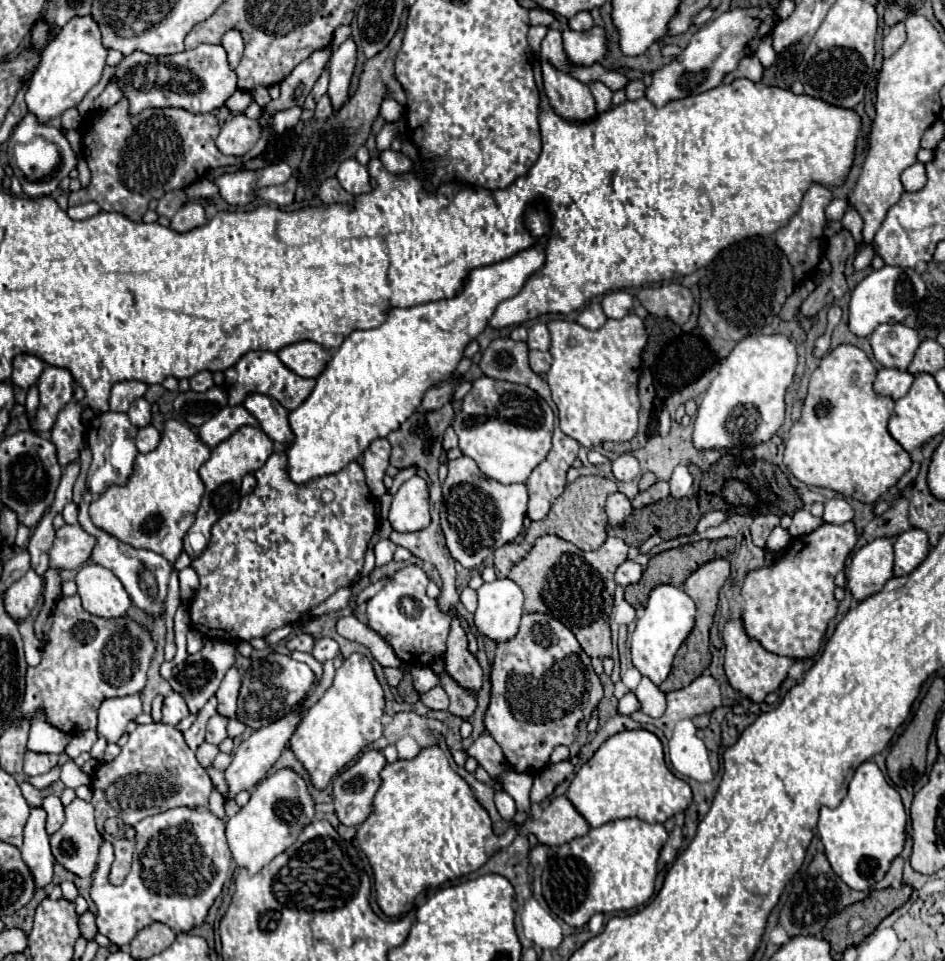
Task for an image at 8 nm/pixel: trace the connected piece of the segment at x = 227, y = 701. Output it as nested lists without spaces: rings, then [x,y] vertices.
[[[233,666],[223,682],[221,682],[221,688],[217,690],[217,700],[219,700],[219,706],[217,706],[217,712],[223,714],[223,716],[235,716],[235,710],[237,710],[237,694],[239,694],[239,682],[241,682],[241,674],[239,670]]]

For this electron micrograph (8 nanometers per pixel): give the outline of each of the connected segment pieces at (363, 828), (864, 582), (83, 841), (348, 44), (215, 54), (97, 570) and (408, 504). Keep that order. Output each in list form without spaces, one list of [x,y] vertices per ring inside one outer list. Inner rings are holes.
[[[439,746],[423,748],[415,758],[397,760],[381,770],[381,786],[373,800],[373,812],[357,828],[357,840],[373,868],[377,904],[389,918],[409,912],[429,890],[479,870],[499,850],[499,838],[491,828],[487,810],[475,800],[469,784],[449,766]]]
[[[875,538],[855,552],[847,576],[847,586],[855,600],[865,600],[867,596],[879,592],[889,578],[893,578],[891,538]]]
[[[75,798],[67,808],[65,808],[65,824],[51,836],[51,850],[55,860],[65,866],[69,872],[87,878],[95,872],[97,858],[99,858],[99,846],[103,838],[95,828],[95,818],[93,818],[93,804],[85,802],[81,798]]]
[[[347,38],[331,54],[331,60],[329,60],[331,80],[329,80],[327,94],[329,94],[335,110],[341,108],[341,104],[347,100],[347,90],[349,90],[349,82],[351,82],[351,76],[355,70],[355,60],[357,60],[357,46],[355,46],[353,38]]]
[[[201,44],[189,52],[173,56],[149,56],[145,52],[133,52],[117,66],[119,86],[129,100],[129,112],[139,114],[145,108],[185,108],[193,114],[205,114],[217,110],[235,90],[237,76],[227,64],[227,54],[221,46]]]
[[[95,562],[81,566],[75,582],[83,608],[93,616],[119,618],[125,616],[127,608],[131,606],[131,598],[119,578]]]
[[[413,476],[401,484],[393,496],[387,520],[397,532],[417,532],[429,526],[429,486],[421,476]]]

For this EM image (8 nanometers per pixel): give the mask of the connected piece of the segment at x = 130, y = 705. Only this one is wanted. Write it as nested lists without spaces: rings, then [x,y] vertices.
[[[125,696],[125,698],[107,698],[99,706],[99,724],[97,732],[105,736],[109,742],[117,742],[119,736],[125,732],[127,724],[143,714],[143,704],[139,696]]]

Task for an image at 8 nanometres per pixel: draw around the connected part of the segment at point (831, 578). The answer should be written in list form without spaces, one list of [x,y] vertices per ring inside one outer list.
[[[825,522],[811,534],[795,540],[795,544],[791,544],[773,564],[751,570],[741,588],[741,620],[749,638],[779,656],[789,656],[795,660],[813,658],[823,644],[823,634],[829,620],[837,614],[837,600],[833,598],[835,576],[843,570],[855,542],[857,536],[853,522]]]

